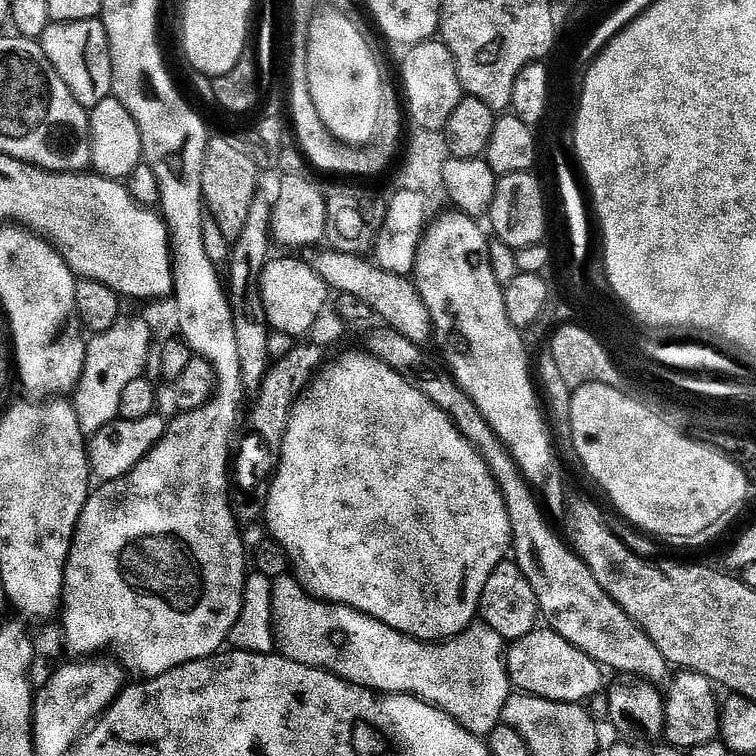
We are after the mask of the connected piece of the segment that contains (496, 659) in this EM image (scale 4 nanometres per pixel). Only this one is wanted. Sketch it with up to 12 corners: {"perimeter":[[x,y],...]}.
{"perimeter":[[272,581],[275,647],[486,738],[514,689],[474,622],[415,640]]}

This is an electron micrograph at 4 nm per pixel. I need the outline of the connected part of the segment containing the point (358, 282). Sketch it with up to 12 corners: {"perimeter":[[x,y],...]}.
{"perimeter":[[327,250],[314,260],[333,293],[353,296],[410,342],[432,320],[408,276]]}

